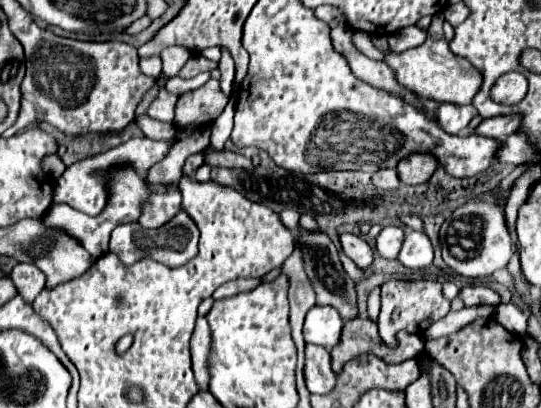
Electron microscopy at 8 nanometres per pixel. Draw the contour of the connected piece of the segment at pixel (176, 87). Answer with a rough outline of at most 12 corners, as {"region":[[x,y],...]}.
{"region":[[208,72],[190,80],[170,78],[166,90],[180,96],[210,80]]}

